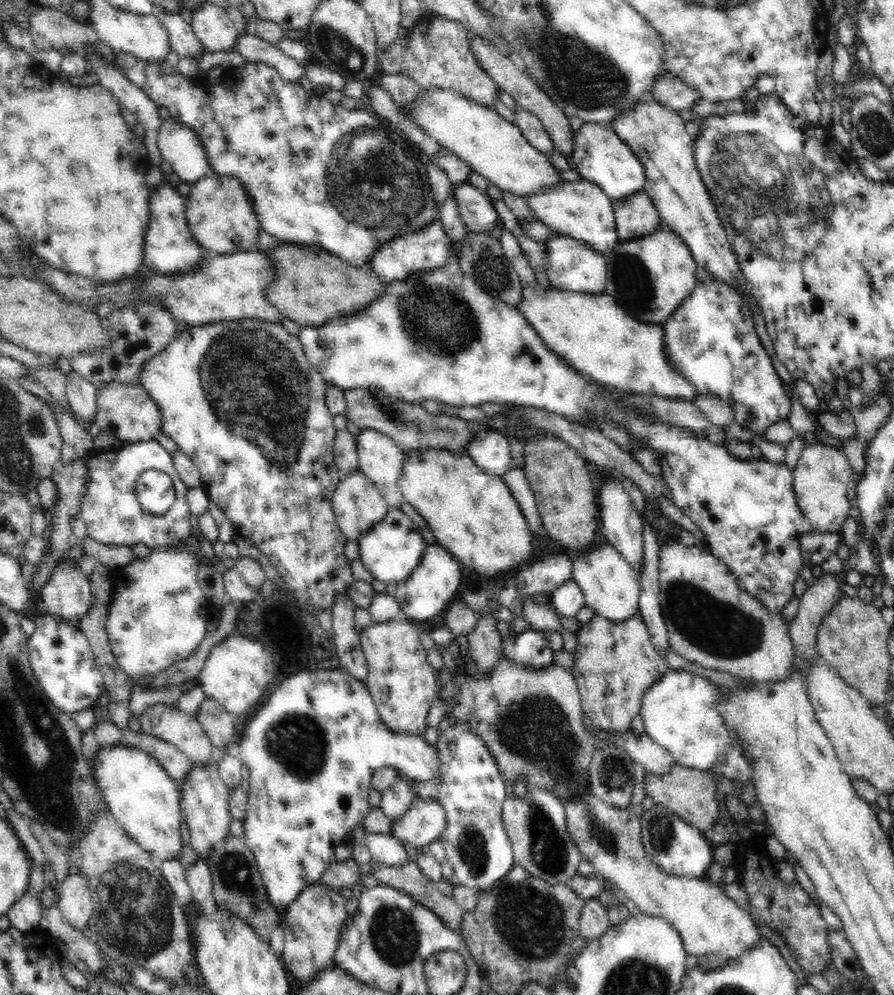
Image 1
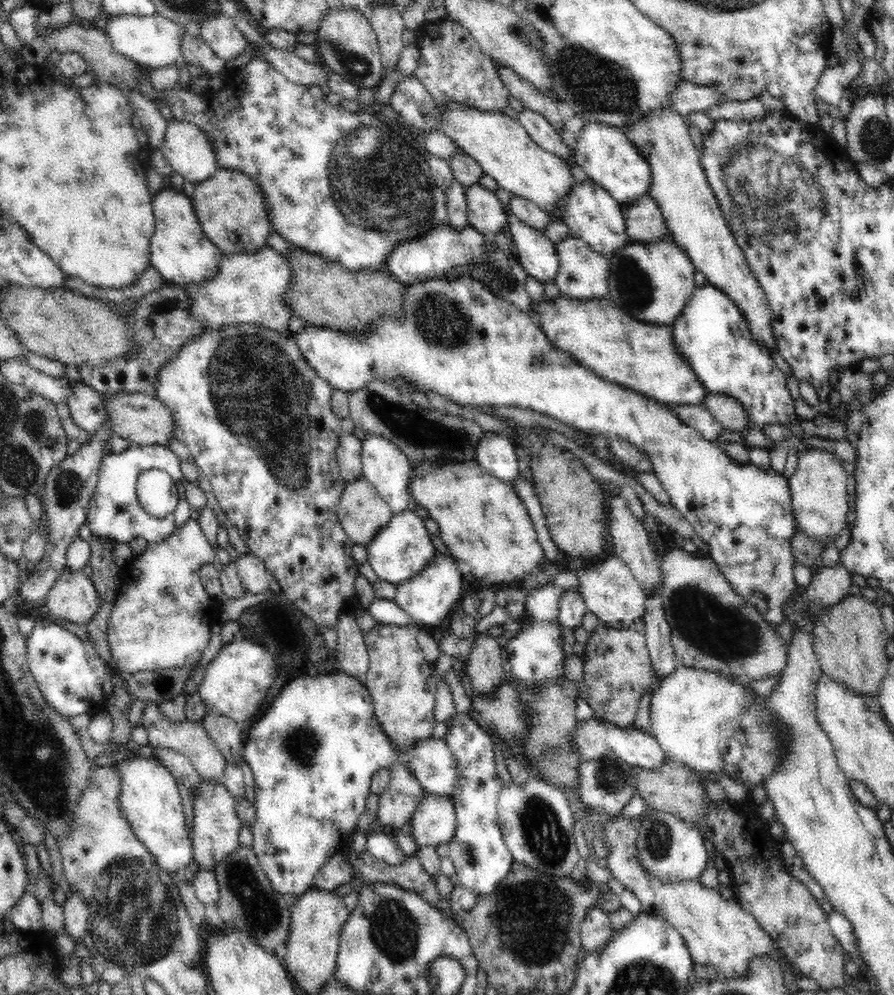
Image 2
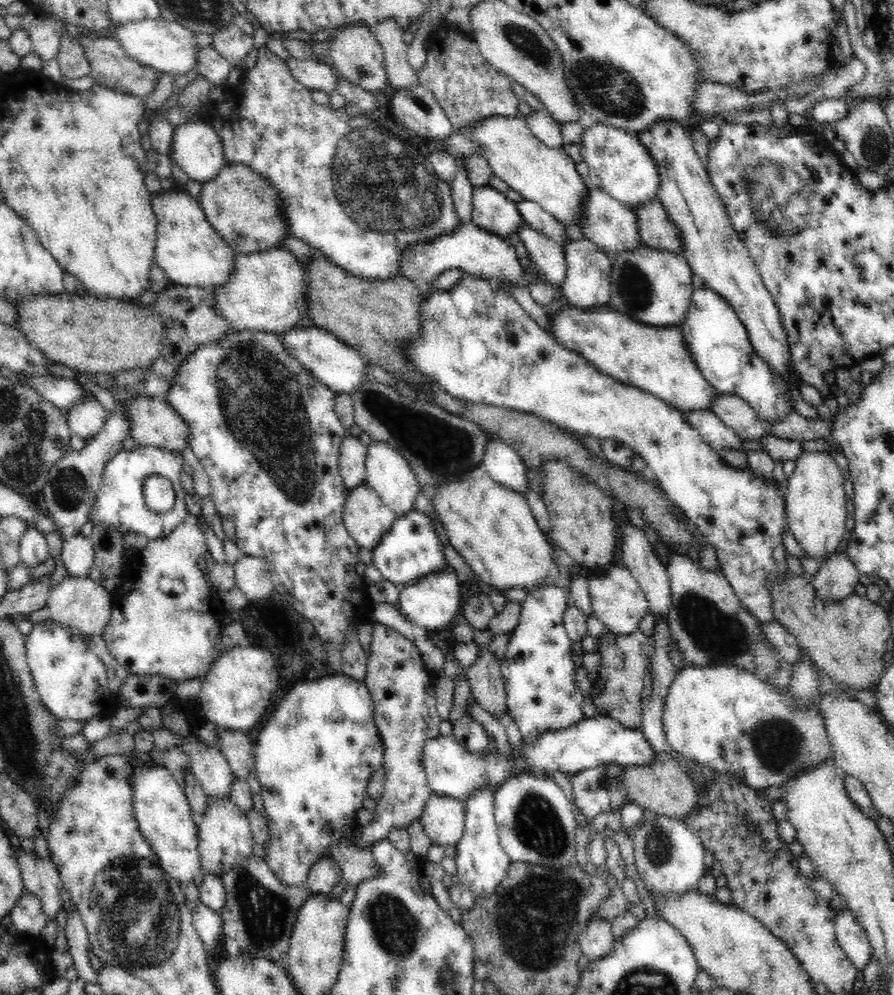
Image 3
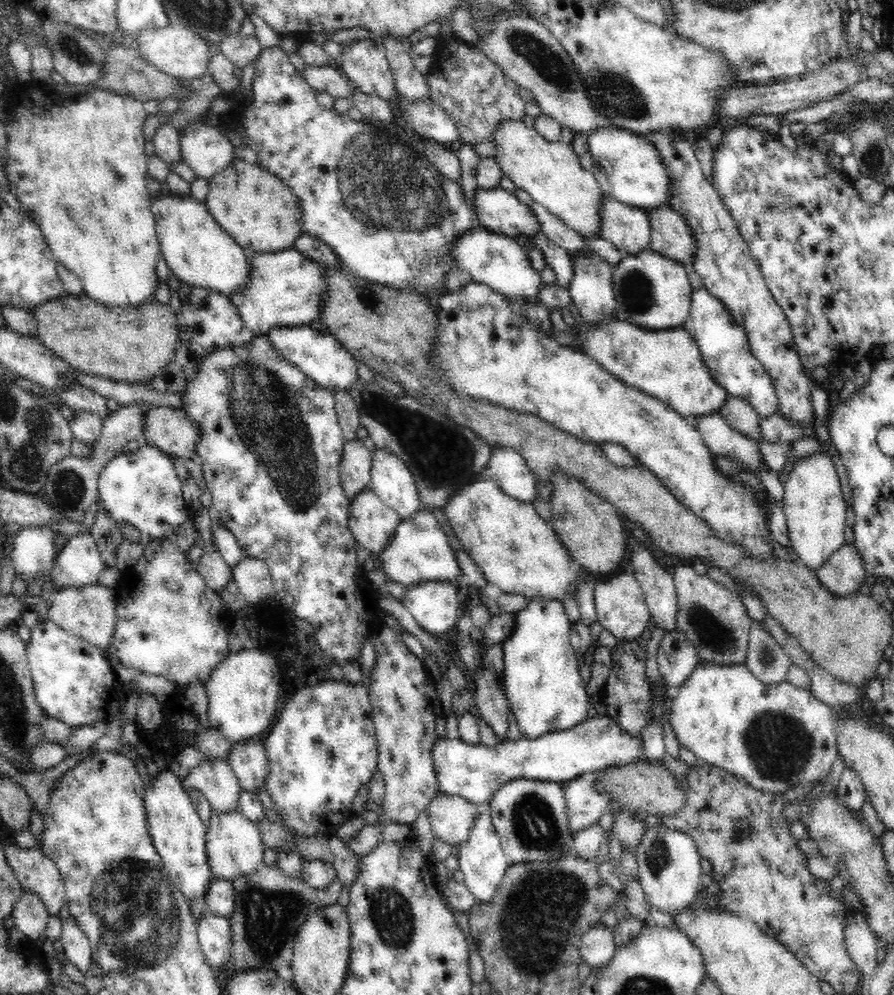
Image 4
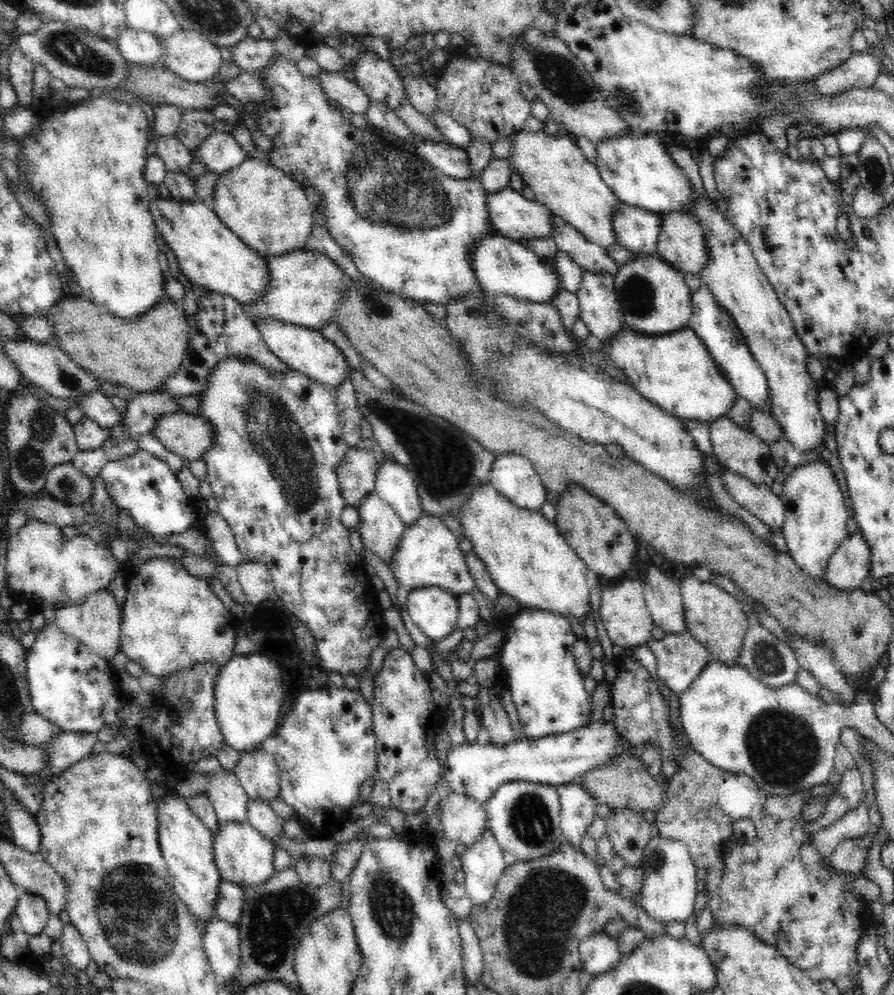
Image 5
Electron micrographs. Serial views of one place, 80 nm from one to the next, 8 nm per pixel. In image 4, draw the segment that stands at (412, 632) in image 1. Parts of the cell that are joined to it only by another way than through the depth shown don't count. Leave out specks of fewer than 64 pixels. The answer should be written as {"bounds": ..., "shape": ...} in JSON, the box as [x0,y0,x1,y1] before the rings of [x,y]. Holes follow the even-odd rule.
{"bounds":[349,625,440,857],"shape":[[[389,625],[379,628],[371,641],[375,648],[375,663],[369,672],[367,687],[373,708],[372,725],[377,734],[377,770],[385,780],[385,795],[379,805],[378,823],[365,825],[349,841],[350,851],[361,857],[383,839],[380,830],[384,824],[411,826],[430,801],[440,794],[432,753],[432,746],[438,739],[434,727],[438,720],[436,679]]]}

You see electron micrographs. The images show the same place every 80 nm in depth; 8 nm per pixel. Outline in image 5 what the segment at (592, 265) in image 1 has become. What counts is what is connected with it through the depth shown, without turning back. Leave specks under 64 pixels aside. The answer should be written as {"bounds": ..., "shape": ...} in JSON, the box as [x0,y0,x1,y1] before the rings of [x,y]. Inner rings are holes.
{"bounds":[575,269,625,342],"shape":[[[583,269],[581,283],[575,293],[579,298],[579,316],[602,342],[616,340],[625,326],[614,283],[614,276],[610,273],[596,274]]]}

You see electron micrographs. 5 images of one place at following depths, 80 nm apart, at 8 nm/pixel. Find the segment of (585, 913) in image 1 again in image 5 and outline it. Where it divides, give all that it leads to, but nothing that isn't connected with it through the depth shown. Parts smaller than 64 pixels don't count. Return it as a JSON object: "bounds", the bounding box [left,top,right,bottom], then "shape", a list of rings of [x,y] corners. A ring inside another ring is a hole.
{"bounds":[579,932,622,976],"shape":[[[602,932],[581,941],[579,958],[588,974],[598,976],[613,971],[621,962],[622,954],[617,941]]]}

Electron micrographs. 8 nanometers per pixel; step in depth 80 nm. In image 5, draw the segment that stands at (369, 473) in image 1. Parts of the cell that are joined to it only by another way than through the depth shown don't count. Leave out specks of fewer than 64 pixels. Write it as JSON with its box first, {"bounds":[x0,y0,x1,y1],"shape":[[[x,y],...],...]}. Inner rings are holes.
{"bounds":[374,457,424,526],"shape":[[[387,457],[377,468],[374,493],[394,509],[405,525],[412,526],[424,514],[414,477]]]}

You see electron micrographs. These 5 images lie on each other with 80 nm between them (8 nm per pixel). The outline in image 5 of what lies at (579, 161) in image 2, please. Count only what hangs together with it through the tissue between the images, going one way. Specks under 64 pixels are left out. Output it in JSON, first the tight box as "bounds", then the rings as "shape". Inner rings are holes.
{"bounds":[595,131,698,214],"shape":[[[656,131],[622,135],[596,145],[595,163],[600,169],[602,180],[616,193],[622,204],[653,213],[678,211],[690,214],[696,208],[698,195],[692,179],[669,155],[662,137]]]}

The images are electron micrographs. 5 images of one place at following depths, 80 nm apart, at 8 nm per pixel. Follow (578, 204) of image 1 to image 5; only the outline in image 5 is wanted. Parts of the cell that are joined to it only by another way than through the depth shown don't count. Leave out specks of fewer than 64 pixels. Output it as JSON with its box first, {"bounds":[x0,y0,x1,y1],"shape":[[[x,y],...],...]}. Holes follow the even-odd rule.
{"bounds":[614,204,662,255],"shape":[[[620,204],[614,221],[618,242],[626,250],[649,255],[656,254],[658,233],[662,226],[658,213]]]}

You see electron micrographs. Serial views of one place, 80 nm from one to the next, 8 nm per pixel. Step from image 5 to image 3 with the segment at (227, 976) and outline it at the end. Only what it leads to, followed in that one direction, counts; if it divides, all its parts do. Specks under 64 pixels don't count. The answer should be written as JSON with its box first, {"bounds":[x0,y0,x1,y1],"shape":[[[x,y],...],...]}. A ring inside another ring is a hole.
{"bounds":[192,900,226,959],"shape":[[[201,900],[196,901],[192,907],[193,925],[200,936],[203,948],[210,959],[222,954],[223,944],[226,943],[224,937],[224,926],[220,914],[205,906]]]}

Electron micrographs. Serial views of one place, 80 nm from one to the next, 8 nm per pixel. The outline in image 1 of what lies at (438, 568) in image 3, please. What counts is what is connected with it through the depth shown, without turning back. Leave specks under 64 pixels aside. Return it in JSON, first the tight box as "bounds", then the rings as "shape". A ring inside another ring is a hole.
{"bounds":[358,509,428,587],"shape":[[[389,509],[385,518],[376,524],[368,534],[364,534],[358,542],[358,559],[372,577],[389,587],[401,583],[411,576],[418,564],[422,562],[428,542],[422,535],[421,528],[416,525],[400,509]]]}

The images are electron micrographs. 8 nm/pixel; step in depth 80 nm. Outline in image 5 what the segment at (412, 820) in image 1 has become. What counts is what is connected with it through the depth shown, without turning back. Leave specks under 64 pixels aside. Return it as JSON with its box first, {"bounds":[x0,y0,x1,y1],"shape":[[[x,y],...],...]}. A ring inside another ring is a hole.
{"bounds":[437,793,488,847],"shape":[[[450,793],[437,804],[437,811],[446,840],[469,847],[484,838],[488,827],[484,804],[463,794]]]}

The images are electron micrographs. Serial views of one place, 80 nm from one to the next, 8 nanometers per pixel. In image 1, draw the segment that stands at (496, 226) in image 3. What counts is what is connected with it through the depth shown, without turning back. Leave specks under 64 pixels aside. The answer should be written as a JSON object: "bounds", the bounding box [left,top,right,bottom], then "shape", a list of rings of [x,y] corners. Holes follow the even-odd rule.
{"bounds":[448,182,500,234],"shape":[[[467,182],[452,185],[451,190],[452,189],[454,189],[454,194],[448,195],[454,195],[454,197],[456,197],[456,201],[458,201],[458,205],[460,205],[462,223],[466,225],[466,229],[469,231],[470,234],[473,234],[474,232],[490,233],[490,231],[493,230],[496,226],[500,226],[499,214],[496,212],[496,210],[494,210],[494,205],[492,204],[492,201],[490,200],[490,197],[486,190],[476,188],[474,185],[468,184]]]}

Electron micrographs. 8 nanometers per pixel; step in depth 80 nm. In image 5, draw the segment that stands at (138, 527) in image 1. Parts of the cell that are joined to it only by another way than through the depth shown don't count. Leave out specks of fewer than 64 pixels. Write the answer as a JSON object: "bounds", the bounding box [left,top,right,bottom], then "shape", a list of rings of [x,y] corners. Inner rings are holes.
{"bounds":[97,449,197,537],"shape":[[[139,449],[132,456],[124,457],[122,460],[106,462],[97,476],[100,477],[101,483],[106,485],[104,489],[106,489],[108,495],[112,495],[116,507],[130,514],[134,522],[144,532],[149,532],[153,536],[163,537],[182,534],[193,528],[194,518],[196,518],[197,513],[194,501],[190,501],[186,497],[184,489],[182,489],[181,480],[178,480],[177,474],[162,460],[161,455],[154,457]]]}

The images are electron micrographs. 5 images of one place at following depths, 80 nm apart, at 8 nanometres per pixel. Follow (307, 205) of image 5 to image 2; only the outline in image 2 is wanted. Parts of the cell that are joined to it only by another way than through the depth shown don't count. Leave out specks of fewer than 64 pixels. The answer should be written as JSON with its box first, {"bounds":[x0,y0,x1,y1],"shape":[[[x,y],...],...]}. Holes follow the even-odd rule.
{"bounds":[191,168,274,255],"shape":[[[219,168],[210,178],[195,183],[191,199],[202,233],[226,255],[260,251],[267,246],[267,237],[274,234],[261,185],[238,169]]]}

